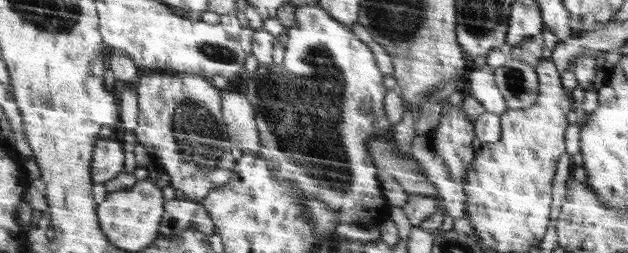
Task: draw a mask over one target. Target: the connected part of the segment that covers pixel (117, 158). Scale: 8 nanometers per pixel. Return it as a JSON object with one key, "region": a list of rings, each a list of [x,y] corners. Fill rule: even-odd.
{"region":[[[103,138],[93,153],[93,183],[104,185],[113,180],[120,171],[124,171],[124,147],[114,139]]]}

